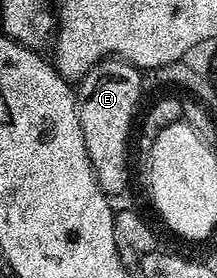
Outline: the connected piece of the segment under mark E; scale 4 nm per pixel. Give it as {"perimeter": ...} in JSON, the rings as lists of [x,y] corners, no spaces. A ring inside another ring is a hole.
{"perimeter":[[[107,59],[92,66],[76,89],[84,147],[88,147],[88,159],[100,187],[107,195],[122,193],[130,185],[130,128],[133,125],[135,128],[139,116],[142,77],[136,66],[126,61]]]}

